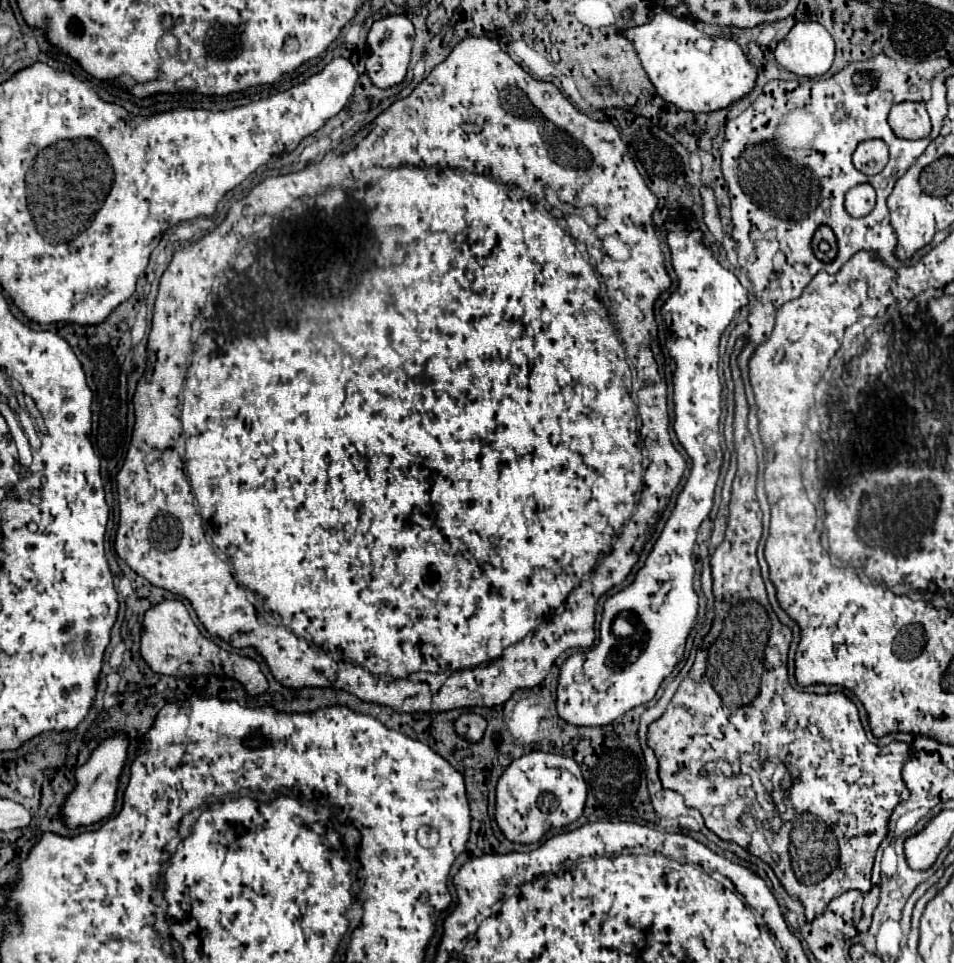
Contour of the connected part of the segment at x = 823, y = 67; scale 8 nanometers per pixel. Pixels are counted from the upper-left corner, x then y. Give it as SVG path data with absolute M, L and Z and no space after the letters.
M799 21L795 23L795 27L787 33L787 37L783 41L779 41L777 49L775 49L775 59L781 67L785 67L787 71L799 75L799 77L819 77L825 75L833 63L835 57L835 41L829 35L829 31L813 21Z

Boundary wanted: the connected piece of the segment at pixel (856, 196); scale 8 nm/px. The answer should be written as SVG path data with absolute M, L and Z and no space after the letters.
M855 185L845 195L845 209L851 217L865 217L875 207L875 191L871 185Z

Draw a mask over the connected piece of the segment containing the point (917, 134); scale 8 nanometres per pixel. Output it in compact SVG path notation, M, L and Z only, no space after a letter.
M897 103L889 113L889 127L899 139L925 139L931 133L931 121L923 103Z

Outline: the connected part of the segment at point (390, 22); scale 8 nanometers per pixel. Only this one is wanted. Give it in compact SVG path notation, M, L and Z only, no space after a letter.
M391 15L373 23L369 37L367 37L367 59L365 69L369 79L379 89L389 89L399 85L407 73L407 65L411 59L411 43L413 43L413 25L405 15Z

